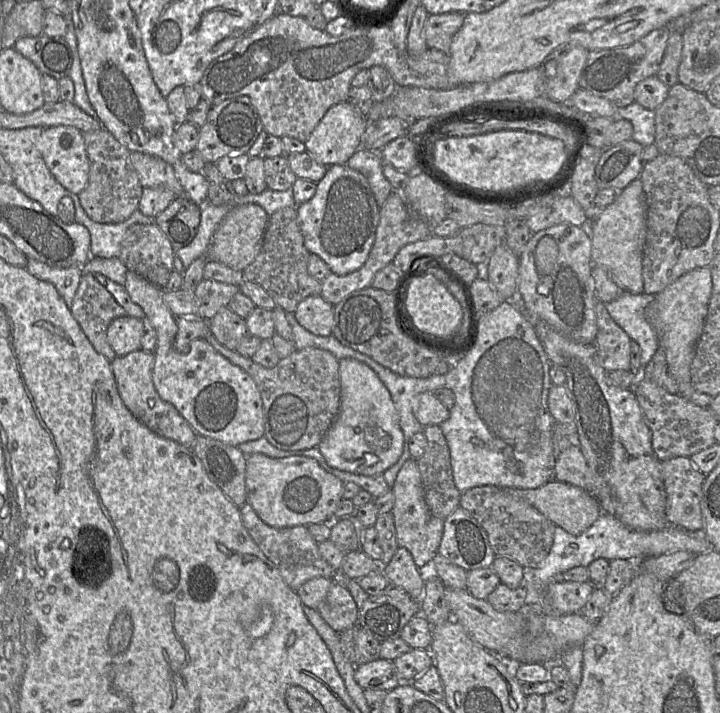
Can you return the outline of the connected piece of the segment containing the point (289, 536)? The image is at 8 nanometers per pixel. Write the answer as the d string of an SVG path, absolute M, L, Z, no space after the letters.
M246 502L240 508L241 519L248 533L263 554L278 569L287 585L297 591L305 582L316 577L338 579L339 575L320 555L318 542L308 531L307 525L276 528L266 524Z

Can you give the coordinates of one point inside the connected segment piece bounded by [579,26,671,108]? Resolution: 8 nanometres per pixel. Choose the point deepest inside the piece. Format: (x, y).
(613, 74)

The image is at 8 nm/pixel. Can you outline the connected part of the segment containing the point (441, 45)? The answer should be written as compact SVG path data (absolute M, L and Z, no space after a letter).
M457 12L429 14L425 23L425 40L428 48L448 53L454 35L463 24L464 15Z

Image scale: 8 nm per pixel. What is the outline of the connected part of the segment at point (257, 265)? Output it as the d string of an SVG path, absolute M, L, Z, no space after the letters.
M297 206L282 208L269 217L260 250L254 261L243 270L244 278L259 284L271 296L276 306L285 312L294 313L301 301L310 296L321 295L322 282L310 276L307 271L309 255L297 223Z

